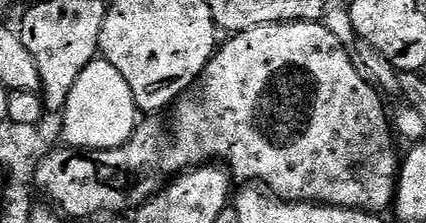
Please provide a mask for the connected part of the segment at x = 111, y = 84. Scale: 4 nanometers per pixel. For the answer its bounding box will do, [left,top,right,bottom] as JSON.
[61,58,139,150]

